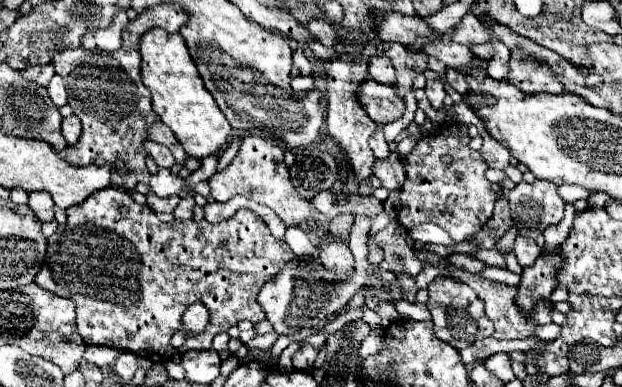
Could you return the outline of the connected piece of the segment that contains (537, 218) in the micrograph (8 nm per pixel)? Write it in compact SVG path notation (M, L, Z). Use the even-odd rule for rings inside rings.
M521 181L515 189L503 189L503 195L507 197L509 205L511 205L511 215L513 215L513 223L517 225L519 233L531 239L537 239L543 229L547 225L555 225L563 219L563 207L565 201L557 195L557 185L553 183L545 183L545 181L535 181L535 183L525 183Z

